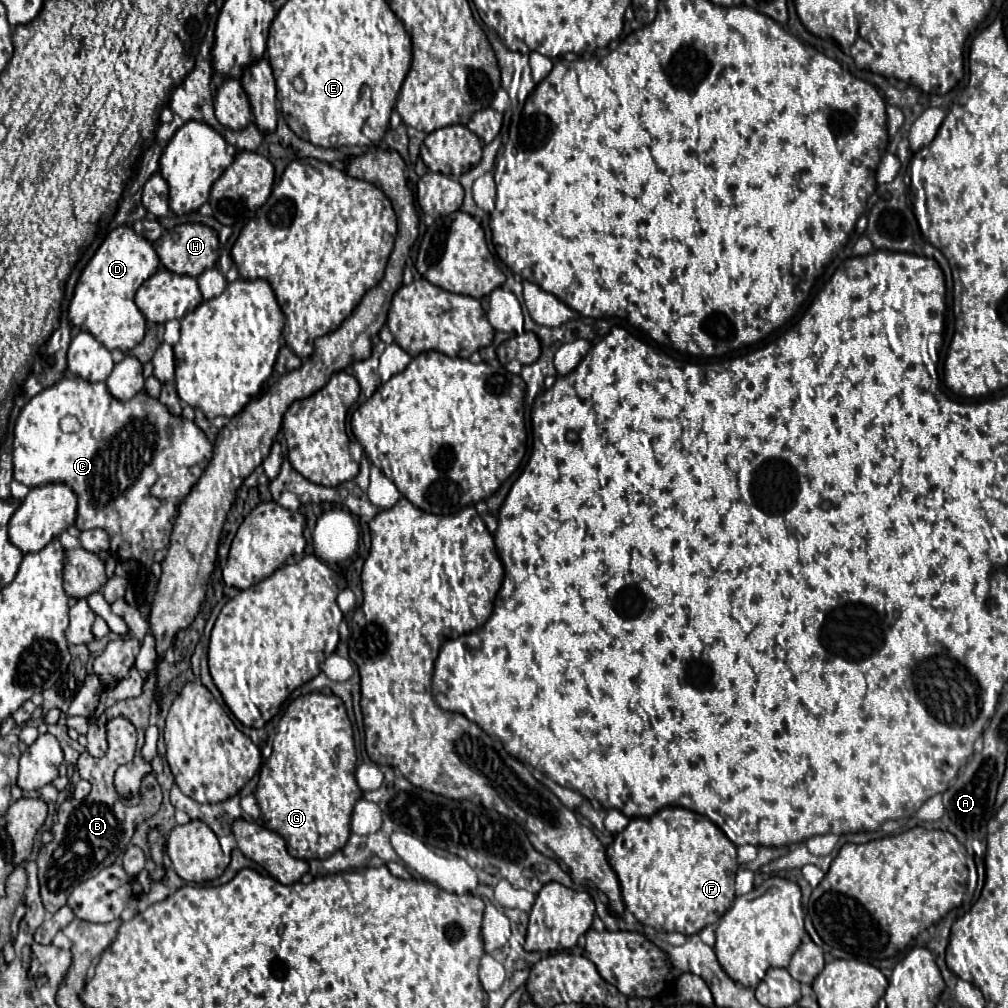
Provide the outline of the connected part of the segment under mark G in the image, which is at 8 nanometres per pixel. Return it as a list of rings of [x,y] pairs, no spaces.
[[[309,693],[289,703],[277,727],[273,753],[264,760],[259,770],[255,799],[261,807],[263,825],[271,831],[277,831],[285,839],[287,851],[293,857],[305,859],[305,861],[327,859],[347,843],[351,833],[349,829],[351,813],[355,803],[363,795],[355,779],[356,761],[351,721],[347,717],[343,701],[337,695]]]

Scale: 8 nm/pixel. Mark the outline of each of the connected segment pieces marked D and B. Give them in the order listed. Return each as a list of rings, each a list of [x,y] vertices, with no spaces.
[[[129,225],[113,229],[77,281],[75,295],[67,313],[69,323],[81,331],[91,333],[109,351],[131,351],[145,337],[147,329],[147,321],[135,305],[135,293],[157,269],[157,253],[143,235],[137,235]]]
[[[115,717],[107,723],[107,741],[109,749],[105,757],[91,757],[91,755],[79,755],[77,769],[81,779],[87,779],[91,783],[91,793],[83,801],[67,799],[59,805],[59,819],[53,825],[53,841],[45,843],[39,849],[37,865],[39,865],[39,883],[41,883],[41,899],[49,913],[55,913],[59,907],[65,905],[67,895],[75,889],[77,883],[83,883],[85,879],[97,875],[97,871],[113,865],[113,861],[123,853],[125,845],[129,843],[125,835],[125,811],[127,807],[117,799],[115,787],[113,787],[113,775],[117,767],[129,763],[135,755],[137,745],[137,731],[135,727],[123,719]]]

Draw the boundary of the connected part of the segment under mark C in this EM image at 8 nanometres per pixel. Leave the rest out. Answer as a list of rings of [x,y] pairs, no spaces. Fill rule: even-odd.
[[[67,377],[35,395],[19,413],[13,443],[13,479],[29,489],[47,483],[65,483],[71,487],[77,495],[77,527],[81,531],[93,527],[105,529],[111,537],[111,553],[121,561],[137,561],[141,567],[141,579],[137,579],[137,585],[143,587],[143,607],[149,609],[157,591],[157,579],[149,579],[153,555],[155,551],[169,547],[175,511],[179,511],[179,503],[197,483],[211,457],[213,445],[205,433],[195,423],[183,423],[181,417],[173,417],[165,405],[149,397],[145,391],[123,403],[109,395],[105,383],[89,383],[79,377]],[[149,497],[155,497],[161,503],[173,503],[177,509],[169,507],[169,513],[173,515],[165,515],[165,511],[161,511],[161,515],[159,509],[155,509],[157,503],[151,507],[147,501]]]

